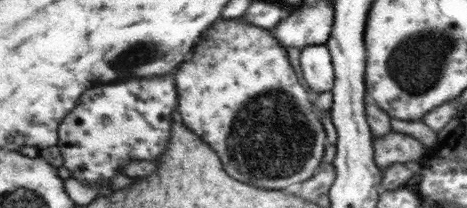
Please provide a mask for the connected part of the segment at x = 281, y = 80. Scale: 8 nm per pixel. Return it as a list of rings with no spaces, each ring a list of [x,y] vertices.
[[[223,20],[205,34],[193,58],[179,68],[176,86],[178,92],[181,90],[179,112],[183,122],[221,154],[225,170],[229,170],[233,178],[253,186],[281,190],[307,181],[315,172],[323,154],[325,134],[305,88],[297,82],[297,76],[289,66],[284,44],[271,34],[271,30],[241,20]]]

